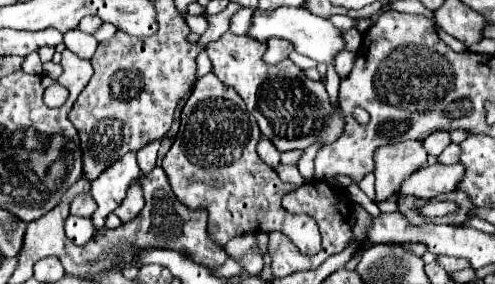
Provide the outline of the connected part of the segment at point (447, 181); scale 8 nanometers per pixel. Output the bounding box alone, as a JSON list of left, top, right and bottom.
[396,165,462,199]

